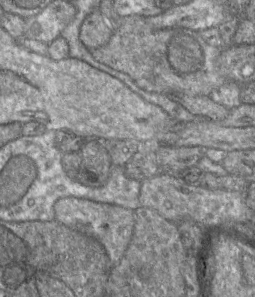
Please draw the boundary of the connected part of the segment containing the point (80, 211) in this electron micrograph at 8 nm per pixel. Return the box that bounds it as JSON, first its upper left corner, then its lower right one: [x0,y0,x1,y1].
[54,197,135,266]

